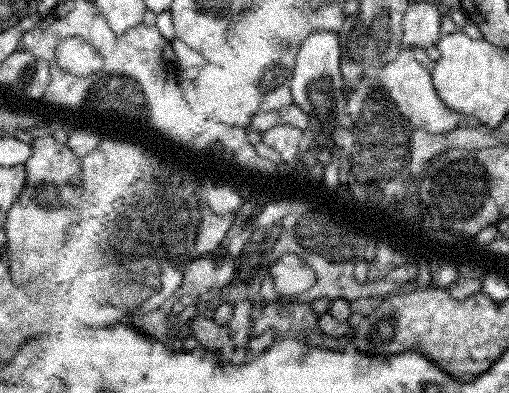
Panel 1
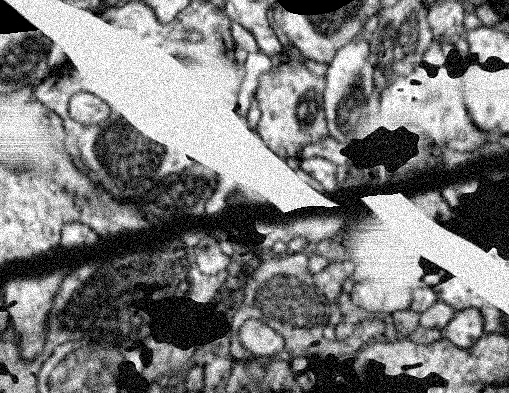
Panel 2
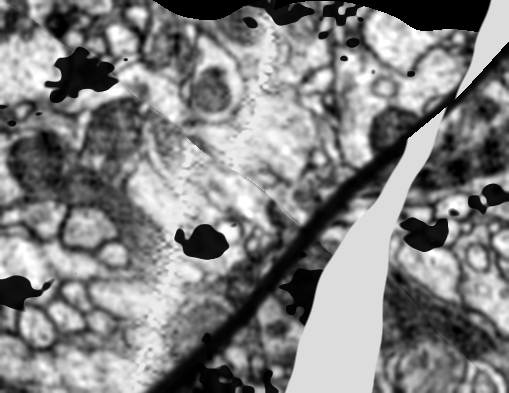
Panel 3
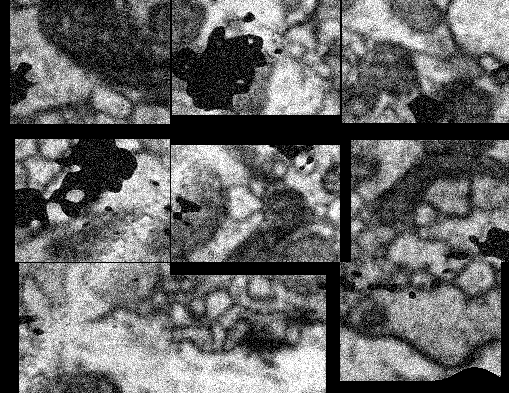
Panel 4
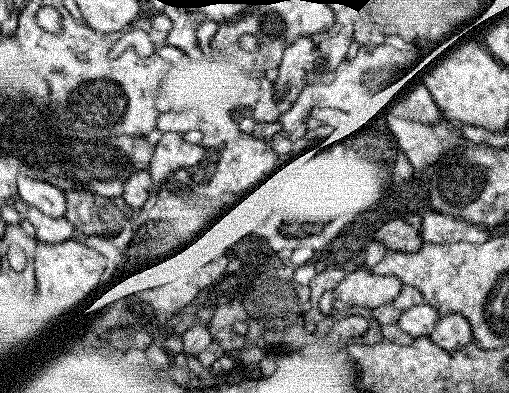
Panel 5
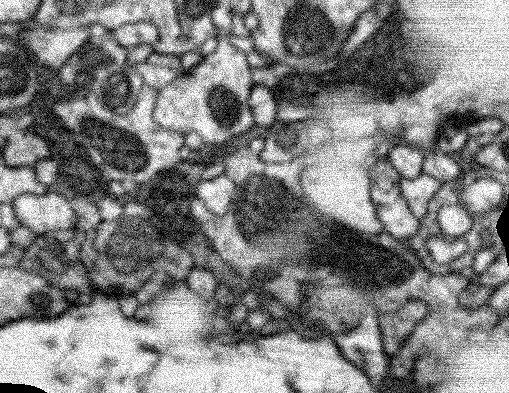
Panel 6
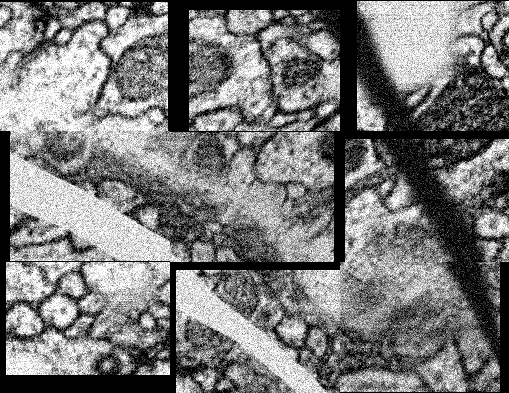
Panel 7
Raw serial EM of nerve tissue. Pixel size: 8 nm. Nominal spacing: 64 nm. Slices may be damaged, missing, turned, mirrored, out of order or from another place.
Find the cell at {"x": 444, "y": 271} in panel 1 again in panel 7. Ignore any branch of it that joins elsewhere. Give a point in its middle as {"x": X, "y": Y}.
{"x": 92, "y": 303}

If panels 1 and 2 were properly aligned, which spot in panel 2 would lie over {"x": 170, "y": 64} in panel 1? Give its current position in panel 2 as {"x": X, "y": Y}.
{"x": 226, "y": 43}

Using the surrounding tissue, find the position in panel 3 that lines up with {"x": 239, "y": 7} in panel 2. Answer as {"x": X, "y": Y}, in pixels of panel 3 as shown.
{"x": 319, "y": 51}

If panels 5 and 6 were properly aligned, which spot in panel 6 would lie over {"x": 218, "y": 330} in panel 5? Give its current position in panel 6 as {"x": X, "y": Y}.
{"x": 186, "y": 279}

